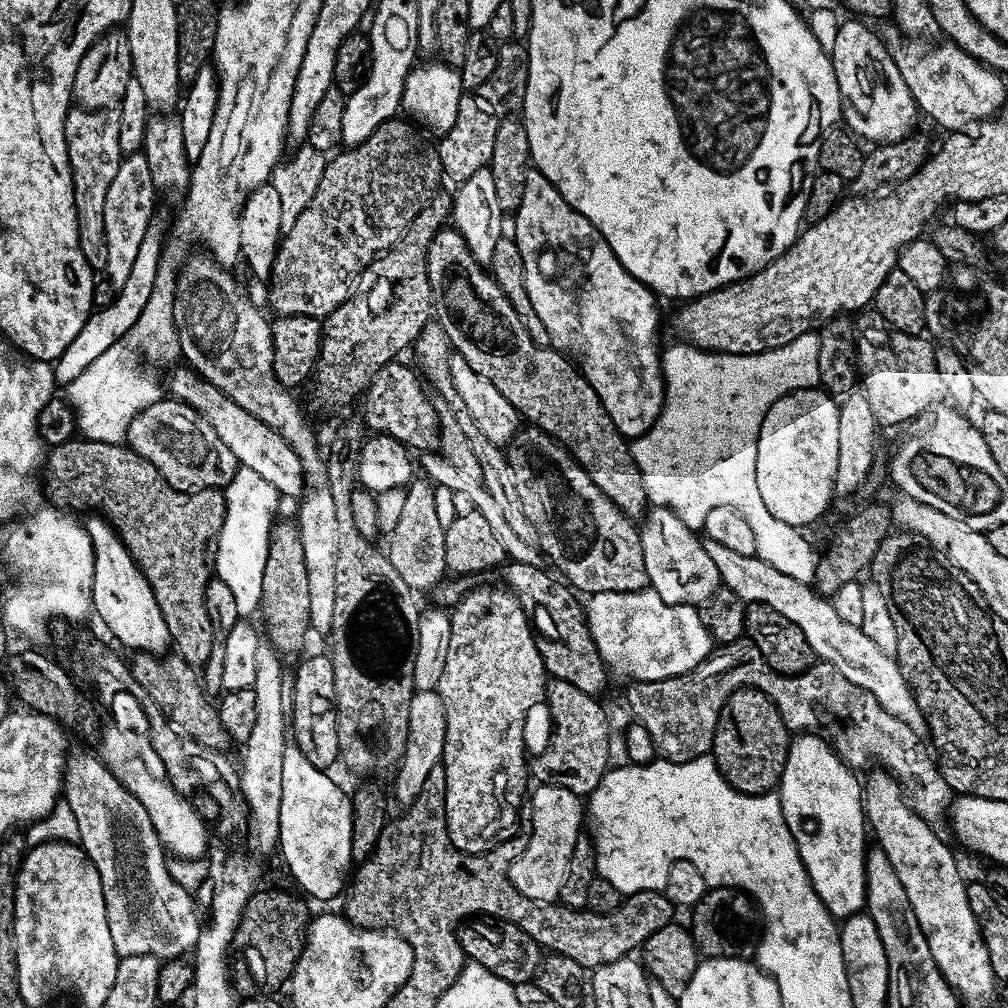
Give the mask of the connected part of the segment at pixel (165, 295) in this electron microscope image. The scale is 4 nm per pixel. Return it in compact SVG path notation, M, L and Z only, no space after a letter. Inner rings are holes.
M172 246L165 247L160 257L160 269L154 278L150 302L146 302L142 314L138 314L138 322L134 322L130 331L114 346L110 346L110 350L106 350L106 354L102 354L102 358L98 358L94 366L82 370L82 374L78 374L74 382L67 384L66 399L76 411L76 426L83 439L111 444L125 443L133 418L162 399L161 381L159 384L150 373L143 372L134 358L142 355L156 364L173 363L172 365L181 359L181 342L174 322L179 264L177 250Z

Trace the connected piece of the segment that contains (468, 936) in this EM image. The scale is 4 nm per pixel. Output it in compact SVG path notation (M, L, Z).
M469 918L461 920L460 925L456 927L456 934L461 950L471 963L486 966L490 974L498 974L498 978L514 986L535 981L541 968L541 946L514 922L492 918Z

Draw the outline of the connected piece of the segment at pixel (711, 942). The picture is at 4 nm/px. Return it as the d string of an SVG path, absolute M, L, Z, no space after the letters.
M709 888L704 897L691 909L690 915L692 941L701 957L755 957L762 935L762 917L756 901L748 893L741 892L738 888Z

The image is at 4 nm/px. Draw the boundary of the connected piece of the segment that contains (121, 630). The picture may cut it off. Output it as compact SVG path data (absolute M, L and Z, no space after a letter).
M103 517L85 519L95 554L95 572L92 579L92 605L95 615L113 636L133 651L163 653L171 643L166 622L154 598L153 588L133 561L133 556L120 537Z

